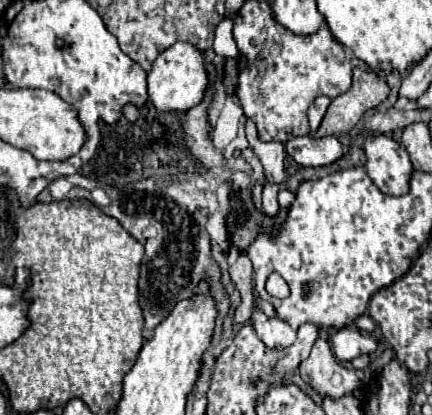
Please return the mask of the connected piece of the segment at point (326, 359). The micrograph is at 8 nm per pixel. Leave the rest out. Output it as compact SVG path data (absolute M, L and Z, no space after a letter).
M324 337L316 341L308 359L304 359L298 367L300 377L310 383L322 397L342 397L344 393L352 393L360 387L360 379L354 369L344 369L336 363L332 349Z

